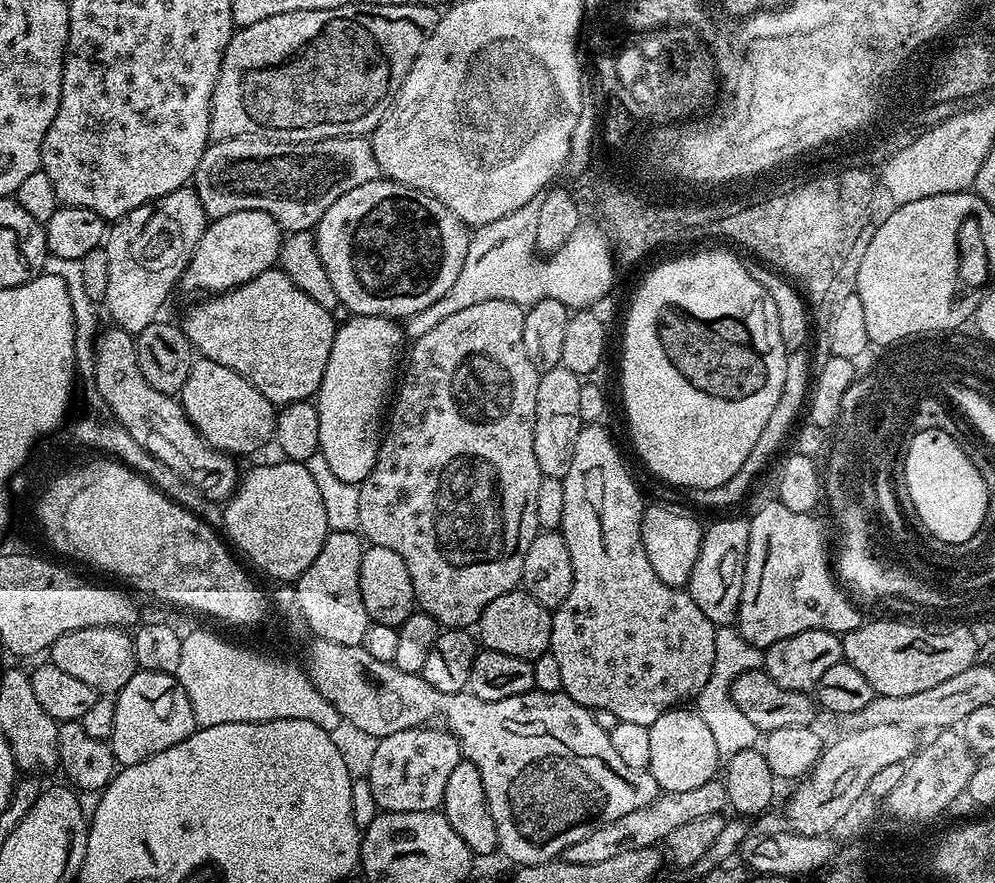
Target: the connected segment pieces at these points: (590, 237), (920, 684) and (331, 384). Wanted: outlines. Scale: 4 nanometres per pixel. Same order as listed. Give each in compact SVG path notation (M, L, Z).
M527 204L514 210L514 214L506 214L506 218L498 218L498 222L479 225L471 233L466 250L466 262L462 262L462 271L458 273L454 286L450 286L450 290L446 290L446 294L438 298L434 306L407 317L407 335L415 338L426 334L434 330L434 326L438 326L442 318L450 318L450 314L458 314L458 310L466 310L466 306L478 306L478 302L491 300L509 300L521 306L531 306L539 300L557 300L565 304L569 310L591 309L596 306L592 304L598 303L612 288L612 262L614 263L614 252L610 247L610 241L596 226L577 228L575 234L558 251L551 253L547 258L541 258L536 246L536 208L532 204Z
M872 620L861 623L859 628L843 633L844 660L854 670L862 673L862 678L870 682L873 693L878 696L905 696L919 694L921 690L931 690L946 682L946 678L954 678L954 674L962 674L962 670L976 663L976 647L966 632L945 633L942 630L931 632L920 624L907 624L904 620Z
M353 315L352 320L348 320L339 325L334 334L334 346L330 346L330 358L326 362L326 374L322 378L320 383L320 389L316 391L314 397L314 403L316 409L318 410L318 442L320 443L320 451L326 456L327 465L330 466L331 470L334 470L334 475L337 478L343 480L343 482L348 482L350 484L355 484L357 486L363 484L366 477L370 474L370 470L374 470L374 462L378 458L378 450L380 449L380 442L382 439L382 425L386 420L386 409L390 404L390 396L388 400L388 391L392 388L392 379L396 376L396 363L401 363L402 352L400 356L400 347L403 346L404 340L406 341L406 332L403 327L400 328L395 319L390 316L357 316Z

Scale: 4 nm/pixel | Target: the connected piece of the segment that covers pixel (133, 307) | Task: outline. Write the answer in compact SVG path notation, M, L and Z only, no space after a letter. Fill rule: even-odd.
M185 186L135 208L107 229L102 246L110 261L110 279L104 304L115 327L135 334L161 319L163 312L160 311L168 295L177 291L180 278L209 223L195 191Z

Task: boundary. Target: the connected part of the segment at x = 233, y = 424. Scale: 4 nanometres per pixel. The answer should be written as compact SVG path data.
M203 358L193 359L186 386L182 386L178 399L204 441L220 452L241 458L273 439L277 409L253 384L246 382L242 374L230 370L230 366L218 366L218 362Z

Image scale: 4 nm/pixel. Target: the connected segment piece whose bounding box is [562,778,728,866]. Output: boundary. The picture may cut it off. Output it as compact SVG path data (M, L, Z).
M717 778L697 786L695 790L681 792L661 791L654 802L642 806L642 810L633 810L623 818L614 818L614 822L606 822L606 826L598 826L598 830L590 830L586 838L574 842L565 850L562 859L568 864L578 866L595 866L598 862L606 862L618 854L626 854L626 850L642 850L664 842L672 831L706 815L723 813L728 808L728 795L724 789L723 779Z

